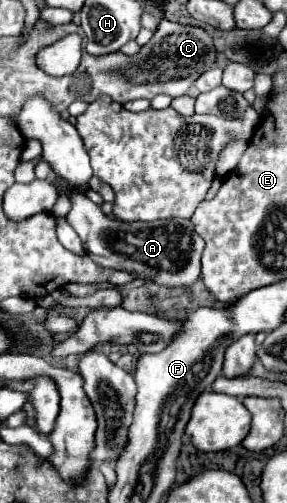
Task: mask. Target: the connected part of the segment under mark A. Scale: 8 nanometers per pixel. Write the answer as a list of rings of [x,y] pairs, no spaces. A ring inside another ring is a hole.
[[[51,174],[51,182],[57,182],[69,192],[71,210],[67,214],[69,224],[79,234],[85,252],[105,268],[125,270],[137,278],[153,280],[163,286],[191,286],[201,274],[201,254],[205,242],[195,234],[193,222],[185,218],[155,220],[155,222],[123,222],[103,214],[101,206],[91,202],[85,192],[67,186],[61,178]]]

